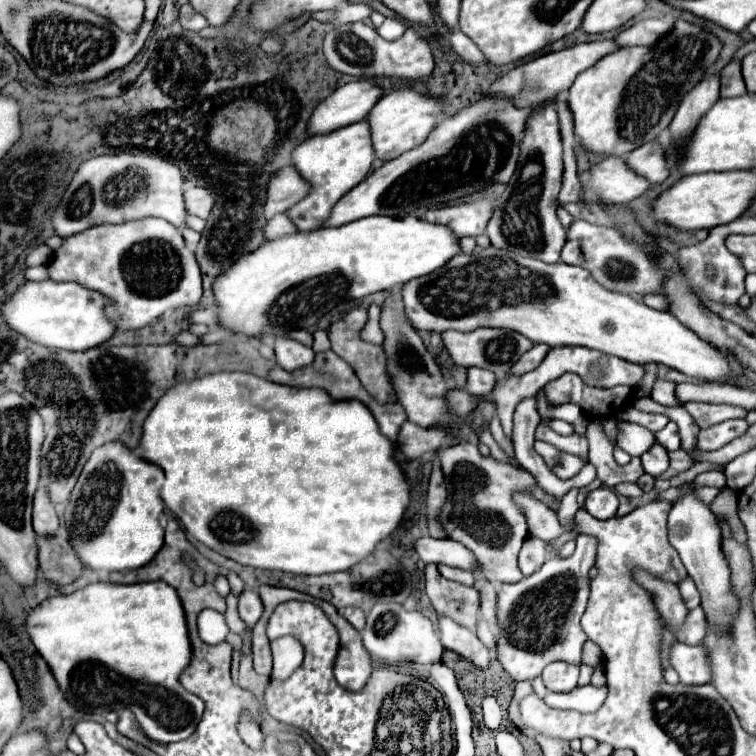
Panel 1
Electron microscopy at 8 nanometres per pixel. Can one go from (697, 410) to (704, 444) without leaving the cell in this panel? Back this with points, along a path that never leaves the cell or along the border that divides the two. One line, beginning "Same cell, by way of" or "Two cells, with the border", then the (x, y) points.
Two cells, with the border (701, 429), (707, 428), (708, 426), (713, 426), (714, 424), (719, 424), (720, 422), (725, 422), (726, 420), (746, 419)

